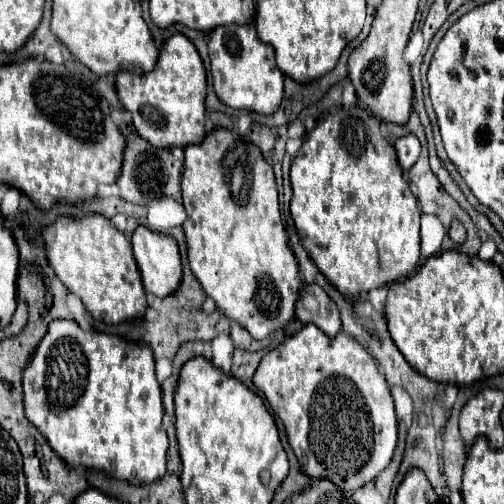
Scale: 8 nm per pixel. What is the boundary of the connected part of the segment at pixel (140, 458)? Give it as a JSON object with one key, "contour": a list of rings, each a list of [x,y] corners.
{"contour":[[[55,320],[49,326],[47,336],[41,340],[39,348],[35,350],[31,362],[27,364],[25,372],[23,372],[23,410],[27,420],[39,428],[39,432],[47,438],[49,446],[55,450],[55,454],[67,462],[71,468],[77,466],[85,466],[85,468],[95,468],[105,472],[109,478],[117,478],[117,480],[129,480],[135,478],[137,482],[155,482],[159,478],[165,476],[165,462],[167,462],[167,434],[163,430],[163,402],[161,402],[161,386],[157,382],[155,376],[155,360],[153,360],[153,352],[147,346],[137,346],[137,344],[127,344],[125,340],[117,338],[117,336],[107,336],[107,334],[89,334],[83,332],[81,326],[73,320]]]}

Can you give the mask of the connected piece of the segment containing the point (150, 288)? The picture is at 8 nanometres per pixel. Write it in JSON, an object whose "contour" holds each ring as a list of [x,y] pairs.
{"contour":[[[137,226],[131,242],[145,290],[159,298],[177,292],[183,280],[177,242],[171,236],[151,232],[145,226]]]}

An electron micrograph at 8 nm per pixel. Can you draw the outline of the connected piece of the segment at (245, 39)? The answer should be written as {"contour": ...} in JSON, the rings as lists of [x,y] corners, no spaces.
{"contour":[[[249,24],[219,26],[209,34],[209,58],[217,98],[235,110],[273,114],[283,98],[283,72],[275,64],[275,52],[263,44]]]}

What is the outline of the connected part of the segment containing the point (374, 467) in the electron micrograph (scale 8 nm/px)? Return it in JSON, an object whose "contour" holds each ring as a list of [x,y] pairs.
{"contour":[[[305,324],[297,334],[281,342],[263,356],[253,384],[263,392],[271,410],[283,422],[287,440],[309,478],[325,478],[345,492],[355,492],[373,482],[389,464],[397,446],[397,420],[389,384],[377,362],[353,336],[339,332],[335,338],[325,336],[315,324]]]}

